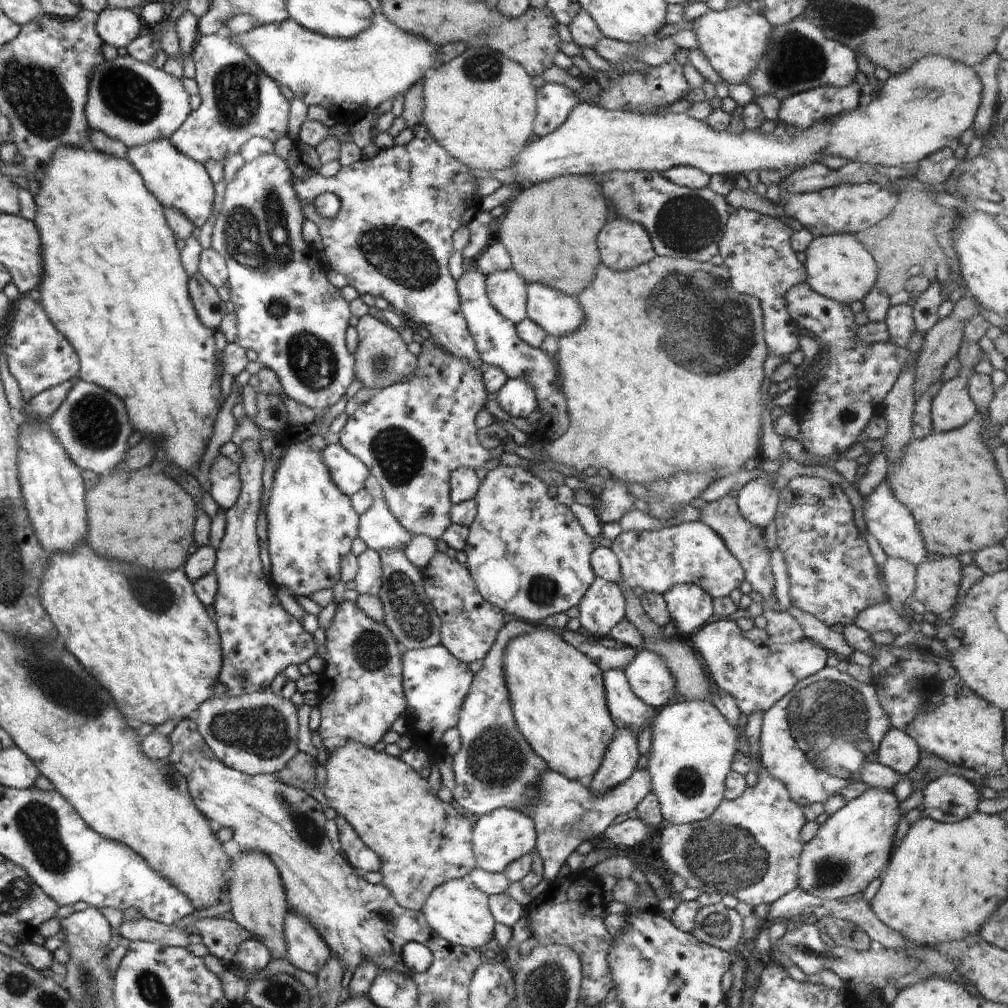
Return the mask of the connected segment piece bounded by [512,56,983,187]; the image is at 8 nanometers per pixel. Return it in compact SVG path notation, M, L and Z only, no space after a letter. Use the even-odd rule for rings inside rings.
M924 56L924 58L920 58L920 60L918 60L918 62L916 62L916 64L914 64L910 70L906 70L906 72L903 72L902 74L896 74L896 76L890 75L887 81L878 87L877 99L870 102L868 106L860 106L851 113L842 113L840 116L834 117L833 119L822 120L819 125L812 125L808 130L805 131L798 129L794 138L790 137L787 142L780 142L774 137L771 139L765 137L764 135L758 135L756 131L744 130L743 134L740 135L732 135L731 133L727 132L727 130L716 131L713 128L710 128L710 125L708 125L706 121L700 121L694 117L688 116L686 113L635 113L634 111L623 110L609 111L608 109L602 108L598 105L582 101L570 111L568 118L562 123L562 126L559 126L554 132L551 132L544 137L532 139L530 144L521 149L513 162L512 167L516 168L517 175L521 178L519 180L519 186L521 187L524 185L530 186L530 182L528 182L528 180L532 180L532 182L542 182L542 180L544 180L544 182L548 182L552 181L552 178L555 179L556 177L562 175L595 175L596 173L602 174L612 171L648 171L649 173L652 171L658 171L659 173L663 173L666 169L675 167L676 165L690 165L699 168L702 172L705 172L710 176L729 176L730 173L746 175L748 172L752 172L752 170L778 170L780 168L788 168L794 165L803 167L804 165L809 165L810 163L822 162L822 159L829 155L841 156L849 161L860 161L861 163L868 163L883 167L915 167L922 159L925 159L932 153L947 147L948 142L952 142L954 138L960 138L963 132L966 132L968 128L973 126L974 117L976 116L980 106L980 96L982 91L983 86L979 80L977 72L975 71L975 68L961 62L954 62L954 60L950 60L950 58L940 58L940 56Z

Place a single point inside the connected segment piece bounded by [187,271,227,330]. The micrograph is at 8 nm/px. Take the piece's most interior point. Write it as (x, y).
(211, 309)

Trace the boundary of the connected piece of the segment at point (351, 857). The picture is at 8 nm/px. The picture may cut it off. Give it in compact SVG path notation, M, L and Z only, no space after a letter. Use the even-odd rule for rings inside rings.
M340 815L335 818L335 822L343 854L349 863L357 870L379 871L381 869L380 857L364 844L352 825Z

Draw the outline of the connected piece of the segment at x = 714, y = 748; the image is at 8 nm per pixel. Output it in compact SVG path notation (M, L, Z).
M674 699L668 705L664 705L661 709L657 710L656 716L653 718L651 727L651 746L649 749L650 757L648 760L647 769L651 774L651 790L657 796L661 813L665 824L668 825L685 825L695 823L707 819L715 810L722 800L724 800L725 780L727 774L731 771L733 760L735 759L738 751L738 732L736 727L732 726L724 715L712 704L710 701L686 701L681 699Z

